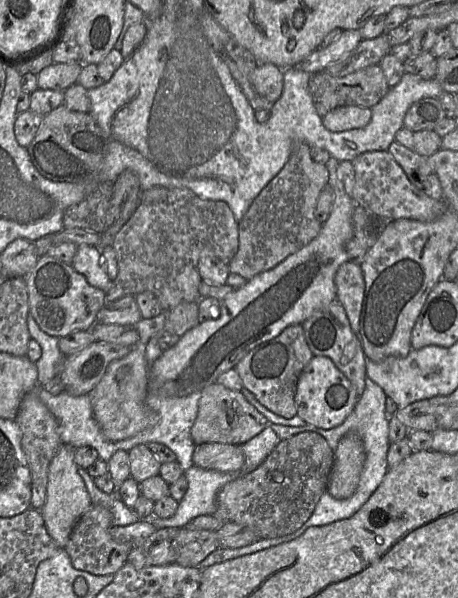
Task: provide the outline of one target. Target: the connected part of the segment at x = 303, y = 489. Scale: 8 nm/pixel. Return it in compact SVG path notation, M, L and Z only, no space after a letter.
M304 431L281 440L262 464L228 482L217 495L216 518L251 528L259 539L289 535L300 529L327 491L334 451L317 432Z

